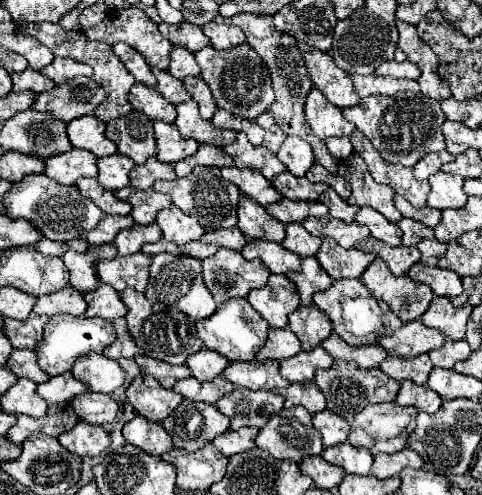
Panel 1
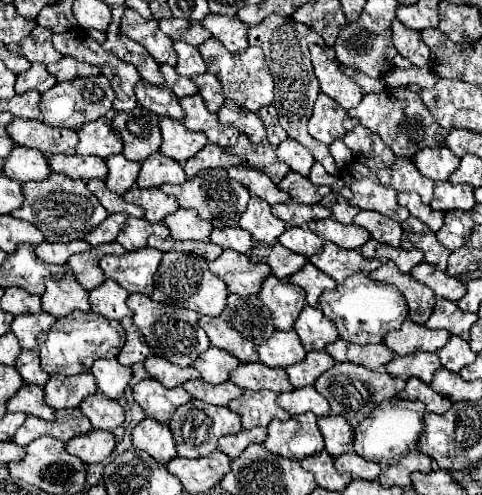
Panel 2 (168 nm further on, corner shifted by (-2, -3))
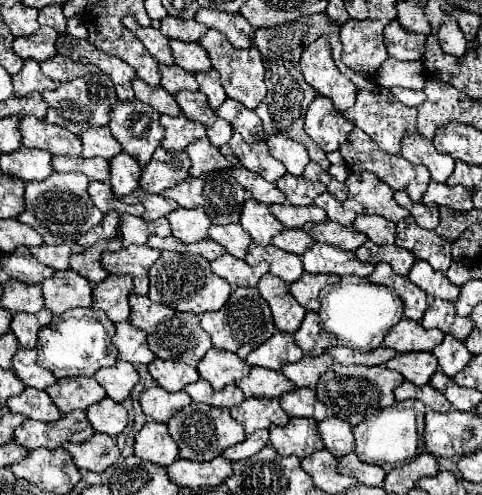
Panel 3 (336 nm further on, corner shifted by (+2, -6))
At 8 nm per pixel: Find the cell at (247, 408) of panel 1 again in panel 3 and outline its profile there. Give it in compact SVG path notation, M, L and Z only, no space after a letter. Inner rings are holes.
M250 397L244 399L240 405L230 409L230 415L244 427L250 435L258 429L268 429L270 425L286 425L290 417L280 407L280 401L266 399L266 397Z

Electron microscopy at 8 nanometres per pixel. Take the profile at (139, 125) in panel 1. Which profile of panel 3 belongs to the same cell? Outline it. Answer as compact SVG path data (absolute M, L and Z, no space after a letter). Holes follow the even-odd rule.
M138 99L118 101L110 111L108 127L124 151L144 165L148 159L152 159L154 149L164 137L164 129L160 127L158 119L160 115Z

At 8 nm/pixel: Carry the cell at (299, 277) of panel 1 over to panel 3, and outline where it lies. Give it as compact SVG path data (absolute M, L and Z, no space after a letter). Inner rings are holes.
M304 273L298 281L294 281L290 285L290 293L298 299L298 303L310 311L318 311L320 309L320 301L318 301L318 293L326 287L326 285L334 285L340 277L338 275L312 275L312 273Z

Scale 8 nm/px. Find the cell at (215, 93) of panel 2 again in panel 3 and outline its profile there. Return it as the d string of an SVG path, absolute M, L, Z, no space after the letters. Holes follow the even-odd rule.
M214 69L200 71L200 73L196 73L196 81L200 85L200 91L206 93L210 109L218 109L224 103L224 99L226 99L226 93L224 93L224 89L220 85L218 73Z

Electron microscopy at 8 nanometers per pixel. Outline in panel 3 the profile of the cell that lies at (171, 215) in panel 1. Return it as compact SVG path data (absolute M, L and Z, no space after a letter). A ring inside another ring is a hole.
M178 207L176 211L168 213L166 219L172 225L172 235L184 243L196 243L206 239L208 229L212 225L202 207L192 207L192 209Z

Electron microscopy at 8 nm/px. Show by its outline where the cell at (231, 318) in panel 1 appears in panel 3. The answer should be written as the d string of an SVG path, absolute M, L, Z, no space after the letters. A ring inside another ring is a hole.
M238 287L236 291L232 291L228 303L220 311L204 313L200 323L202 323L202 329L212 337L214 347L224 349L224 351L232 351L242 359L250 351L260 347L260 343L264 343L266 339L270 339L276 333L270 307L262 299L262 295L258 293L256 287Z

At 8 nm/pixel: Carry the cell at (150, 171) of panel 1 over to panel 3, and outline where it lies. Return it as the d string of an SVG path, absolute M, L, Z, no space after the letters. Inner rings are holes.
M158 147L148 165L142 167L140 187L148 193L160 193L188 177L190 159L186 151L164 151Z

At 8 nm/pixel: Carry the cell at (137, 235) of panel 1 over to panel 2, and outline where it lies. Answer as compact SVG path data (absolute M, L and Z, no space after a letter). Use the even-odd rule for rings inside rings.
M128 218L128 224L120 230L116 242L120 242L128 252L132 250L140 250L146 246L148 236L158 236L158 238L166 238L170 232L168 228L158 222L158 224L150 224L142 218Z

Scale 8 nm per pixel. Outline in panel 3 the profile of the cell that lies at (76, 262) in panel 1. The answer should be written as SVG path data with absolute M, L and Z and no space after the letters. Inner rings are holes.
M102 239L100 243L92 245L90 249L86 249L84 253L80 255L72 255L70 257L70 267L74 271L78 271L80 275L84 275L92 285L100 283L102 279L106 279L110 273L104 271L100 259L102 259L102 253L110 249L110 251L116 251L116 249L122 249L122 243L120 239Z

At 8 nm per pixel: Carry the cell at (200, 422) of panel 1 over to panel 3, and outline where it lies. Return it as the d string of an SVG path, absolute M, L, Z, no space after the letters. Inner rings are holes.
M190 403L178 415L174 415L166 425L168 425L172 439L180 447L180 457L190 459L190 461L212 461L214 457L222 455L226 447L232 447L246 439L244 429L240 427L240 423L236 423L230 417L228 409L212 407L204 403Z

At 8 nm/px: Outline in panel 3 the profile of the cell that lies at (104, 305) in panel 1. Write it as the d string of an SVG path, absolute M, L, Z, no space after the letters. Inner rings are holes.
M108 275L92 287L92 307L104 311L114 323L126 321L130 315L128 297L132 293L132 279L126 275Z

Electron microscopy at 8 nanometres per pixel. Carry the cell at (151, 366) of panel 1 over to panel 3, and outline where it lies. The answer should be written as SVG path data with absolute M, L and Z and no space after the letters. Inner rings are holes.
M156 359L154 363L148 365L148 371L158 381L158 385L170 393L176 393L176 391L184 389L186 385L196 383L200 379L196 367L190 367L190 365L180 363L180 361Z

